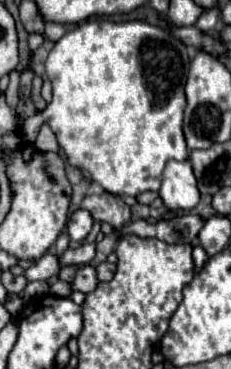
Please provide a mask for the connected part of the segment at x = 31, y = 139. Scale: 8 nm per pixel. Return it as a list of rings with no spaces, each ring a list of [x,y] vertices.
[[[104,18],[86,20],[74,30],[66,32],[50,50],[46,58],[46,76],[52,82],[52,102],[46,110],[23,124],[22,158],[29,161],[37,151],[35,141],[40,126],[46,122],[54,130],[58,144],[66,152],[70,164],[90,172],[106,192],[118,196],[138,196],[146,190],[158,192],[164,164],[168,160],[186,160],[188,146],[182,132],[182,116],[186,108],[184,84],[190,68],[190,58],[184,42],[166,30],[148,22],[112,22]]]

